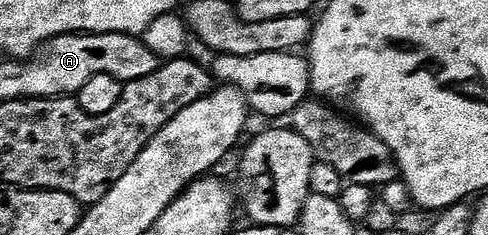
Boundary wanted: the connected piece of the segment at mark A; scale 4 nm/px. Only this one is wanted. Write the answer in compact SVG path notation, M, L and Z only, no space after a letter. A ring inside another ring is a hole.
M71 33L42 46L49 53L49 97L75 95L95 75L111 75L123 83L143 79L163 64L162 58L145 45L140 36L131 33Z

